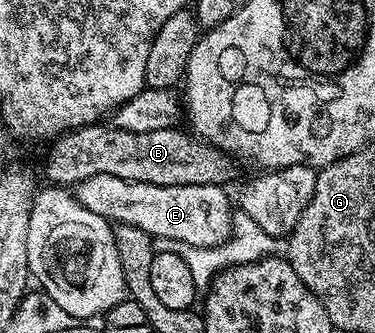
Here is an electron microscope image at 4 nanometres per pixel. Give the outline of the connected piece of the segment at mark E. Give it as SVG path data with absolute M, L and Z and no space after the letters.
M93 175L89 179L79 182L74 186L73 196L86 207L89 211L93 211L93 215L101 215L109 223L118 223L121 225L132 225L141 231L145 231L153 239L159 237L163 241L180 241L180 246L186 247L192 245L200 251L214 250L216 245L224 244L232 236L233 224L231 225L231 205L233 209L233 201L227 198L228 190L222 185L154 185L153 183L137 183L136 181L126 181L125 179L117 179L117 175Z

